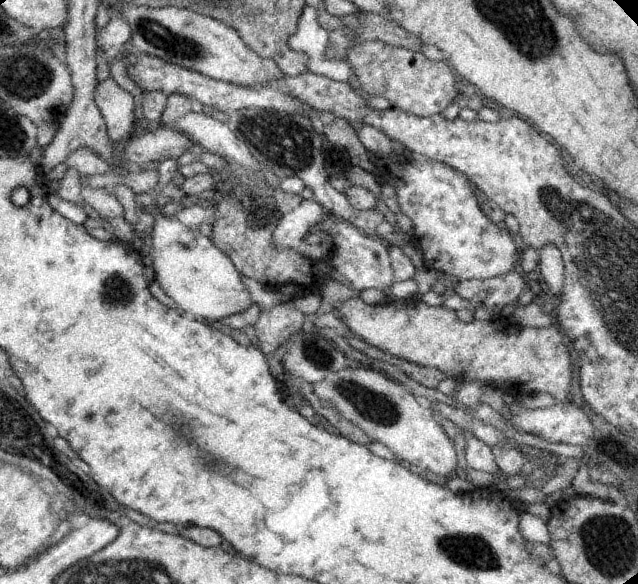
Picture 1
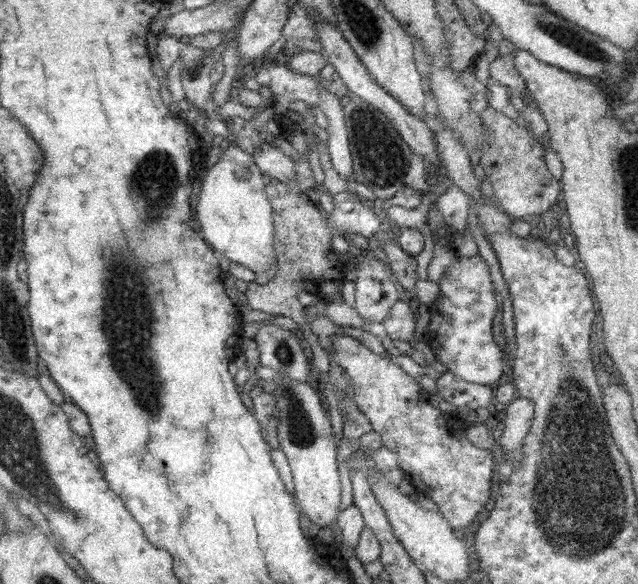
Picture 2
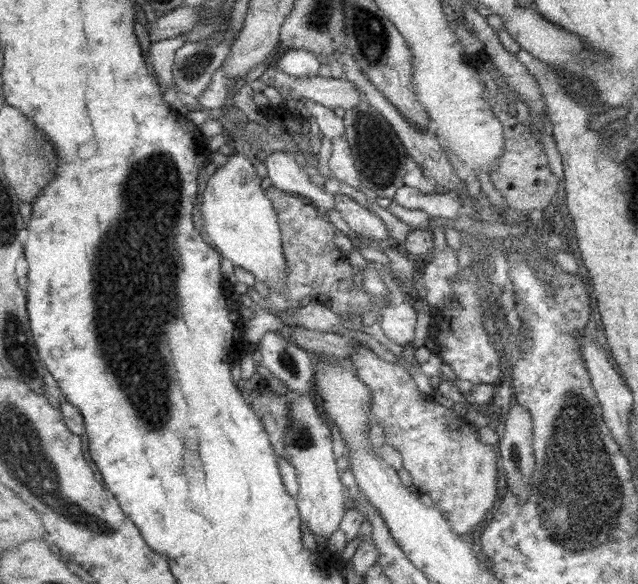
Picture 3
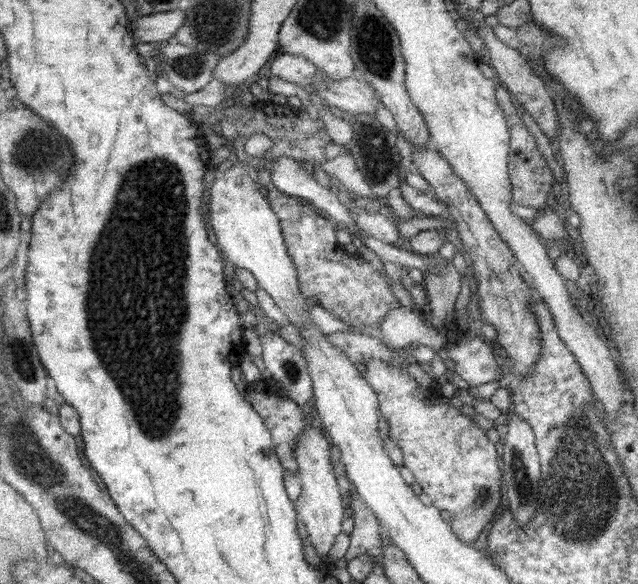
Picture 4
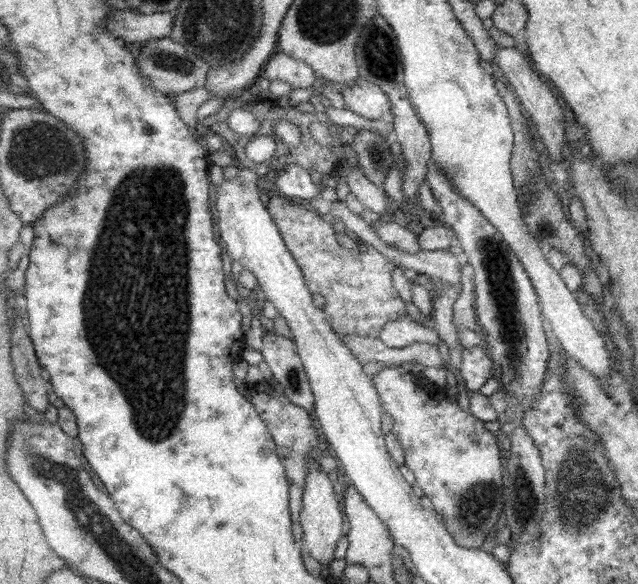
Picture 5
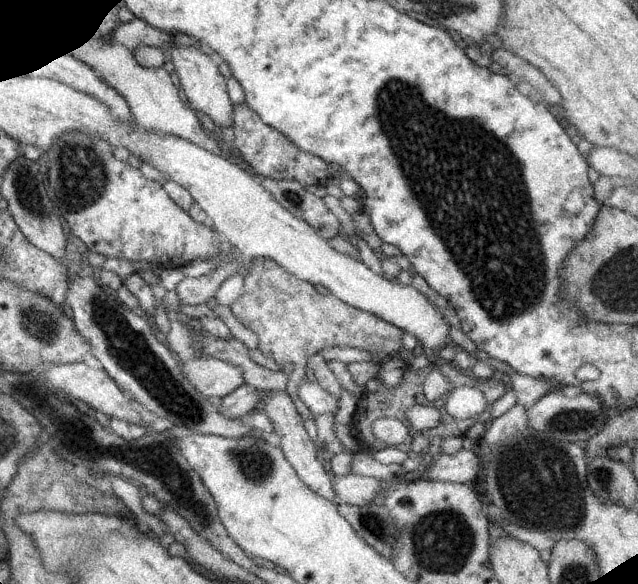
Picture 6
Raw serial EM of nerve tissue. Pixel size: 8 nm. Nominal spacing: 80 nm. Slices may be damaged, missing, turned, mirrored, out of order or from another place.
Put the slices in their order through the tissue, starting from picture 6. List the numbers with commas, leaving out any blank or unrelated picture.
6, 5, 4, 3, 2, 1

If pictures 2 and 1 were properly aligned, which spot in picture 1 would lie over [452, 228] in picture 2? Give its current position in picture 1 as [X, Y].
[388, 161]

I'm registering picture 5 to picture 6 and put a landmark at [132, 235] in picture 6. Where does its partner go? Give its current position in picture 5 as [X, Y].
[455, 433]

